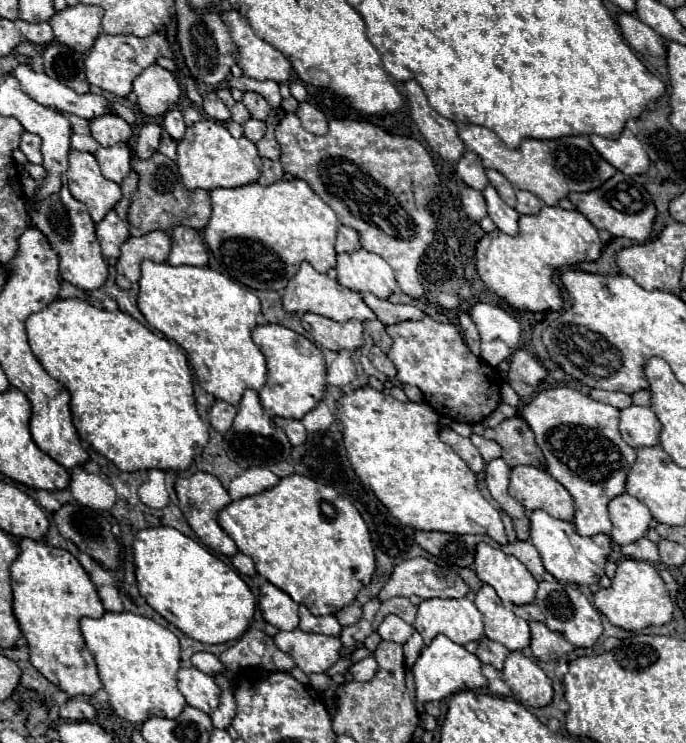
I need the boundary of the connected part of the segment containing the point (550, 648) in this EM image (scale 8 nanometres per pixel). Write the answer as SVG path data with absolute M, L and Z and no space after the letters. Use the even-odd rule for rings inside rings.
M530 621L530 631L532 631L532 655L538 661L558 661L562 655L574 651L574 647L564 639L562 633L550 631L544 623Z

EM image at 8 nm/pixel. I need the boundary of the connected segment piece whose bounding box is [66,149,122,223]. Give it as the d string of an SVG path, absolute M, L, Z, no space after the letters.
M72 149L68 163L66 175L72 197L88 207L90 217L96 223L102 221L102 217L120 201L120 187L100 173L98 161L92 153Z

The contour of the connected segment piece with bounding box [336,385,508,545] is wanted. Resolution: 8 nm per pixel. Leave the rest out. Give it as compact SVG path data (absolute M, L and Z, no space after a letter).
M366 385L350 395L340 397L336 405L338 417L344 425L344 445L352 469L356 471L362 485L370 489L400 523L410 525L418 531L444 531L458 535L482 533L490 535L500 545L508 543L502 517L476 487L476 475L468 469L468 465L456 455L452 447L442 445L436 429L438 413L428 403L402 403L390 393L382 393Z

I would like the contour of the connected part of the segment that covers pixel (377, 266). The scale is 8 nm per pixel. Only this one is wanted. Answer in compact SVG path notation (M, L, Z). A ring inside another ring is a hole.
M358 249L356 253L338 253L336 257L338 283L358 293L374 293L386 299L398 289L392 267L376 253Z

